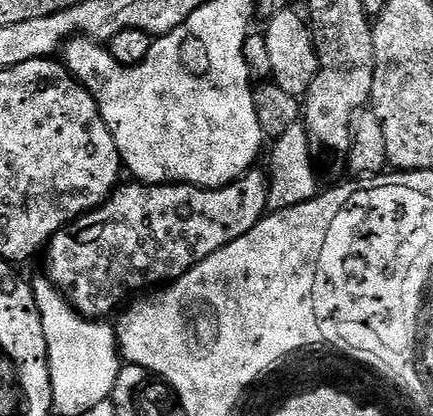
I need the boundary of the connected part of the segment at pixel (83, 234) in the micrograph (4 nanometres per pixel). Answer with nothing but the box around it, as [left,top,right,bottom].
[42,169,269,321]

